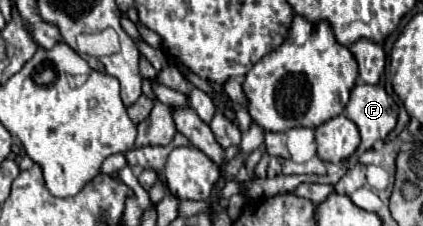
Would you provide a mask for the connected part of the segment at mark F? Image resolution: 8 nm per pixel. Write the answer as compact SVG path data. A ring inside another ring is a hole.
M357 84L351 90L351 98L345 106L347 118L351 122L357 124L359 132L361 132L361 148L371 148L377 140L385 140L387 134L395 128L397 124L397 104L395 100L387 94L385 88L381 84Z

